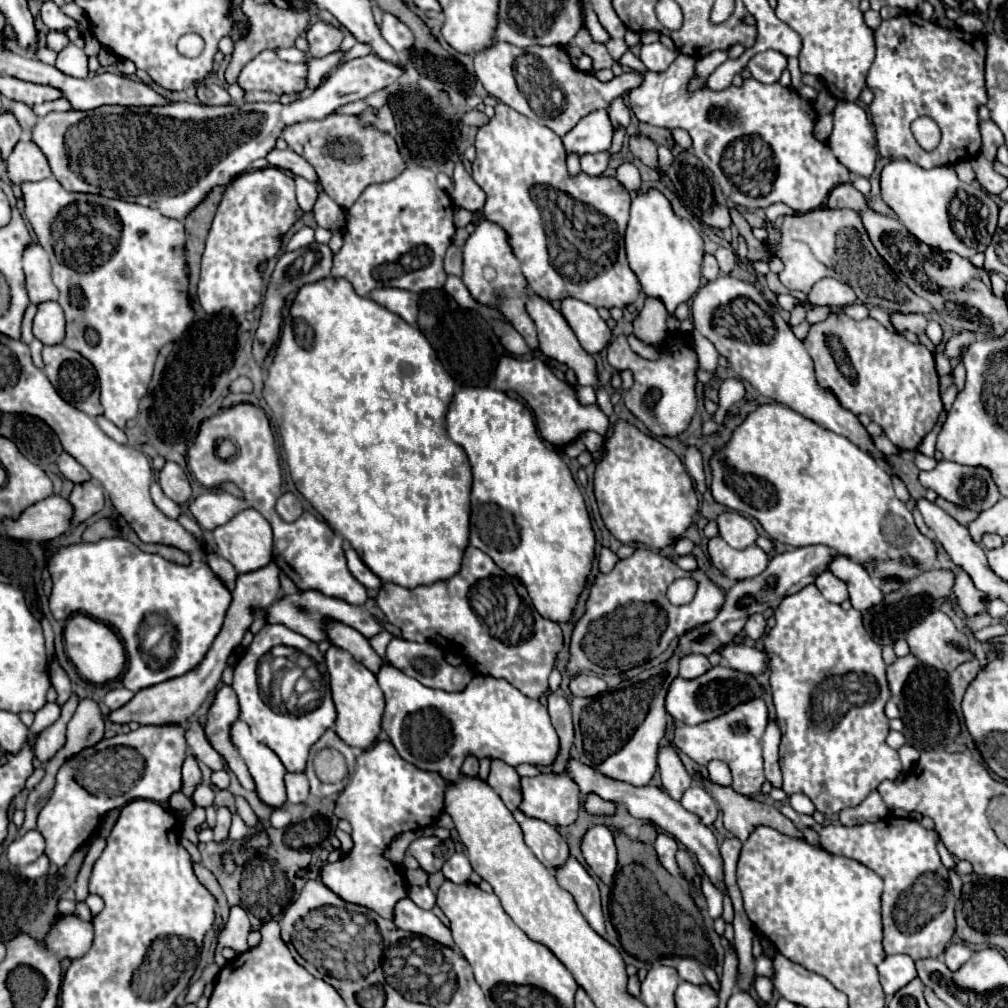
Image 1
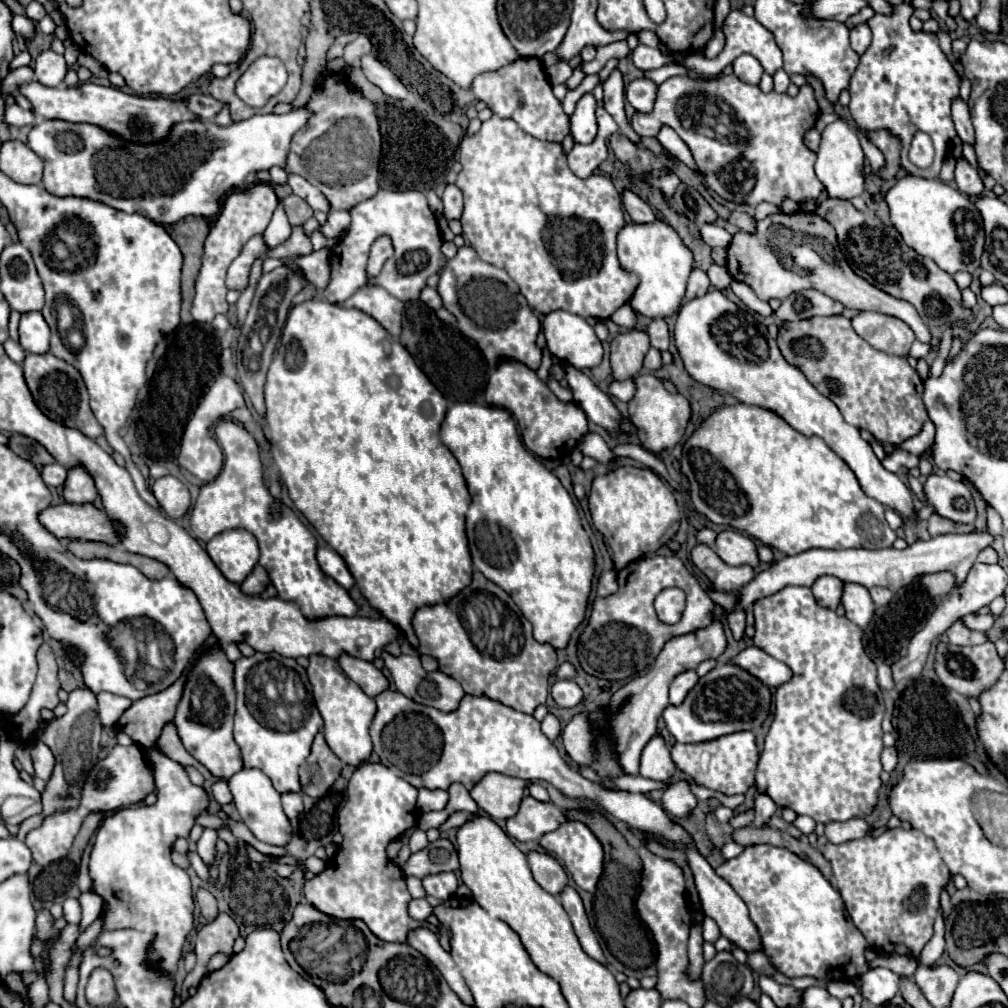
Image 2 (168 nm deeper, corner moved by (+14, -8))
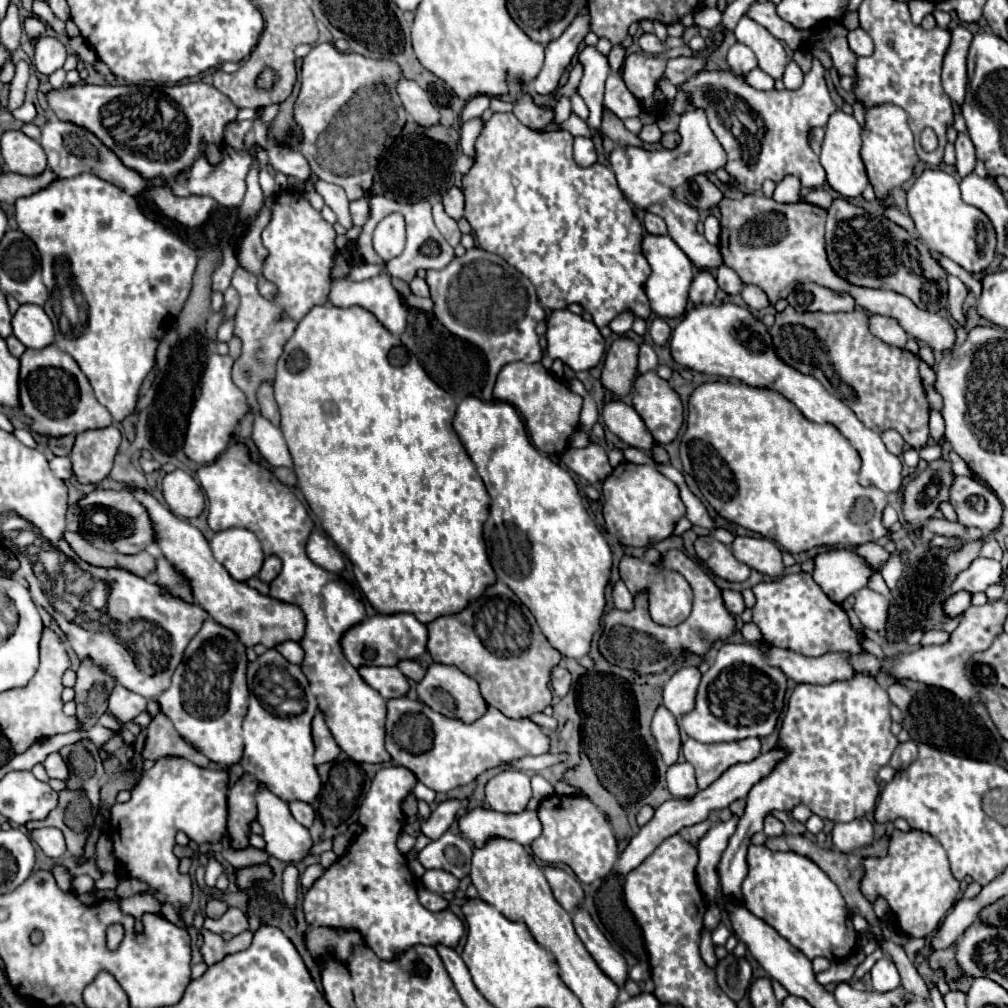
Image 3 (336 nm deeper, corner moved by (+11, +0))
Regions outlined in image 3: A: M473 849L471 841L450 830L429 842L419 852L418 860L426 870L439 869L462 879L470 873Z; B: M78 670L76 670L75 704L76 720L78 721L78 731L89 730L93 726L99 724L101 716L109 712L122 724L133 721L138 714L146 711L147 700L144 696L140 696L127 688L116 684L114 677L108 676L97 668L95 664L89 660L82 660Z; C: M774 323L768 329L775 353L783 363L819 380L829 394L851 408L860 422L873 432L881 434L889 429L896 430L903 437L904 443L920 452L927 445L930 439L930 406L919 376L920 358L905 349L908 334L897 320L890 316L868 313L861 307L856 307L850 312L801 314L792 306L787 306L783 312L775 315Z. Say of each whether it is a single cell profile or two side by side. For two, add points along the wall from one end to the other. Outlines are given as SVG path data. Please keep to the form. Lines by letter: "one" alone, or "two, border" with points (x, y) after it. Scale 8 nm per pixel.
A: one
B: two, border (116, 684), (111, 689), (107, 699), (108, 711)
C: two, border (868, 313), (868, 329), (881, 340), (904, 349)

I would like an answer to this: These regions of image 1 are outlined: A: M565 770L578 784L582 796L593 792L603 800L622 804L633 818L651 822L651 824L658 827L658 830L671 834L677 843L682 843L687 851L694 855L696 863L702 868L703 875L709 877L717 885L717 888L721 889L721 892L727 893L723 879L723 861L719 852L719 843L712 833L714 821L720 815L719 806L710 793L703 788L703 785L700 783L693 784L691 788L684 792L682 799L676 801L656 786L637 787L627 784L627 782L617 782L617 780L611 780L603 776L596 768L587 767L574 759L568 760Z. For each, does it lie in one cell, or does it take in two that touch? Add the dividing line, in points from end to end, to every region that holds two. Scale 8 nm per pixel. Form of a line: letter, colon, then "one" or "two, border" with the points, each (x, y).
A: two, border (679, 801), (702, 823), (711, 828)

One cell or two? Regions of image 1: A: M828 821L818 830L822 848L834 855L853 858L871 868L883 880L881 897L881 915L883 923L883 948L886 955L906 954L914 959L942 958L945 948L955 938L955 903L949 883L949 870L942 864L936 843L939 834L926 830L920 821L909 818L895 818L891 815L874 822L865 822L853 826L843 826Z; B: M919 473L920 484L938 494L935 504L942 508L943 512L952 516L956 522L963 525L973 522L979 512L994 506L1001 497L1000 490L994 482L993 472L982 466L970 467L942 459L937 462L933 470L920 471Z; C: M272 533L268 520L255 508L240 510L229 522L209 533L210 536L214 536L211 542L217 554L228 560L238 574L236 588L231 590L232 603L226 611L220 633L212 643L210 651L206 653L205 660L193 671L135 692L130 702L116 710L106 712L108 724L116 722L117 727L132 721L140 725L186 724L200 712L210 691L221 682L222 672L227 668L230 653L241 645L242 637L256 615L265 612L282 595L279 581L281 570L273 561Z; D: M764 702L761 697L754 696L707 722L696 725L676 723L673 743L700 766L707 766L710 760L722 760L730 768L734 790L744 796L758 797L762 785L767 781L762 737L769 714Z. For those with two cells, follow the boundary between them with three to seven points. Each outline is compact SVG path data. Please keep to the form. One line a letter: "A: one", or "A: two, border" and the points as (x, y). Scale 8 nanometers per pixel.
A: one
B: two, border (938, 496), (958, 505), (978, 512)
C: two, border (273, 561), (270, 561), (264, 567), (238, 574)
D: one

